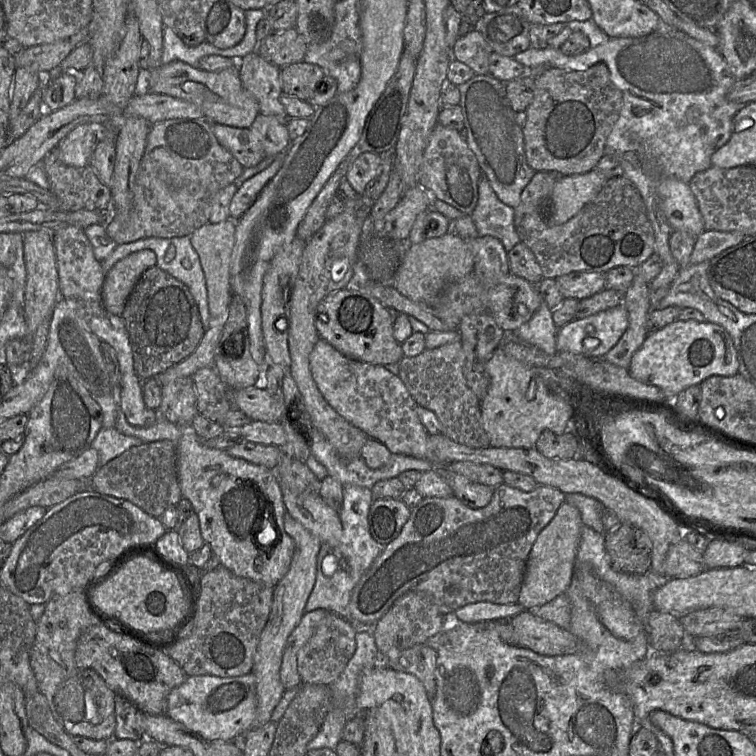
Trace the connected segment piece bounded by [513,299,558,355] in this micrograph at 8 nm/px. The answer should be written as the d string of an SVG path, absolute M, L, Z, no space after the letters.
M543 299L532 318L513 333L521 340L540 348L549 355L553 355L557 352L557 330L558 328L552 318L552 310Z

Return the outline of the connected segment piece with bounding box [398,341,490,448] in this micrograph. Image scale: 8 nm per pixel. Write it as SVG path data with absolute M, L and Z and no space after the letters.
M460 341L434 349L424 349L413 357L403 356L399 362L399 378L417 405L437 416L441 433L454 442L472 447L490 446L481 419L480 400L467 384L464 373L466 354Z

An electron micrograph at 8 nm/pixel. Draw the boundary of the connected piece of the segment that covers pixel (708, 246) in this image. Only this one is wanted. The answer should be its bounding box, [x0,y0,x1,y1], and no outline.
[689,231,750,264]

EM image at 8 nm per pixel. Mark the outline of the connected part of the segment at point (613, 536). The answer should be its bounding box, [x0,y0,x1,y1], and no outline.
[605,523,652,574]

